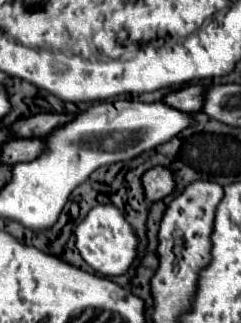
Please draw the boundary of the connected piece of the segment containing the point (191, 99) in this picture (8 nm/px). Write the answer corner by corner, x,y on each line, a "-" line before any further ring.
188,86
188,88
182,88
182,90
176,90
176,92
170,92
162,98
164,104
168,104
170,108
174,110
180,110
180,112
200,112
200,106
202,106
202,88
200,86

